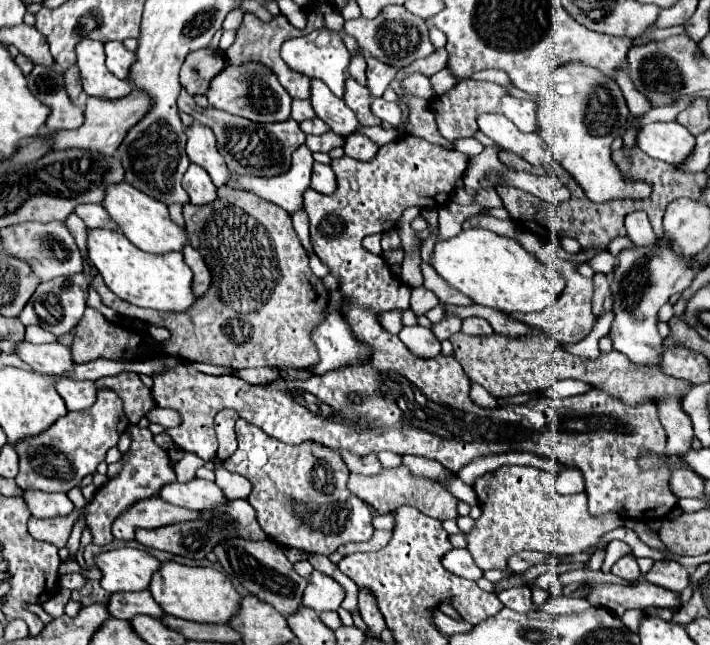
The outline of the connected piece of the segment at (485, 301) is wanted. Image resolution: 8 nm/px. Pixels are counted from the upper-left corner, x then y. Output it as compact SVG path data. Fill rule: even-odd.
M480 227L466 229L448 241L436 243L432 263L434 263L436 273L442 279L446 279L454 289L462 291L466 297L470 297L476 303L470 307L444 305L446 313L456 313L462 319L468 315L484 317L492 325L494 333L508 335L508 337L528 335L530 327L526 327L524 323L510 319L508 315L502 315L502 313L542 311L544 307L552 305L564 291L564 277L558 271L540 263L516 239L496 235L496 233L484 231ZM488 307L492 307L492 309L488 309ZM494 309L498 309L498 311L494 311Z

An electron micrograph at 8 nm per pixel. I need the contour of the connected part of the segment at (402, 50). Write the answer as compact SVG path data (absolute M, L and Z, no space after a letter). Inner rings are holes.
M400 5L384 7L384 11L376 19L370 19L370 21L364 19L364 17L346 21L344 31L358 41L362 51L366 51L368 55L372 55L378 61L382 61L386 65L392 65L396 69L408 67L416 59L422 59L422 57L428 57L430 53L434 53L434 45L430 43L426 21L412 15L410 11L406 11Z

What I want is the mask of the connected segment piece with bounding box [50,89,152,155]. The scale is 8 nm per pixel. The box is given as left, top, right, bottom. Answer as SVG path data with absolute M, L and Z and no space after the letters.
M134 89L128 97L116 99L108 103L108 99L88 99L86 105L86 121L82 127L74 131L58 131L50 135L54 139L54 149L90 149L90 151L100 151L104 155L116 153L120 143L124 141L126 133L152 109L152 99L144 97L144 91Z

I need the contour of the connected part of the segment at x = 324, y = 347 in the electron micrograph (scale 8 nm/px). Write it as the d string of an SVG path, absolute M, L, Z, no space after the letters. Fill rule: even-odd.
M328 305L326 319L312 333L314 345L320 353L320 363L312 367L312 373L326 373L332 369L368 363L372 349L368 343L360 341L348 321L344 321L336 305Z

